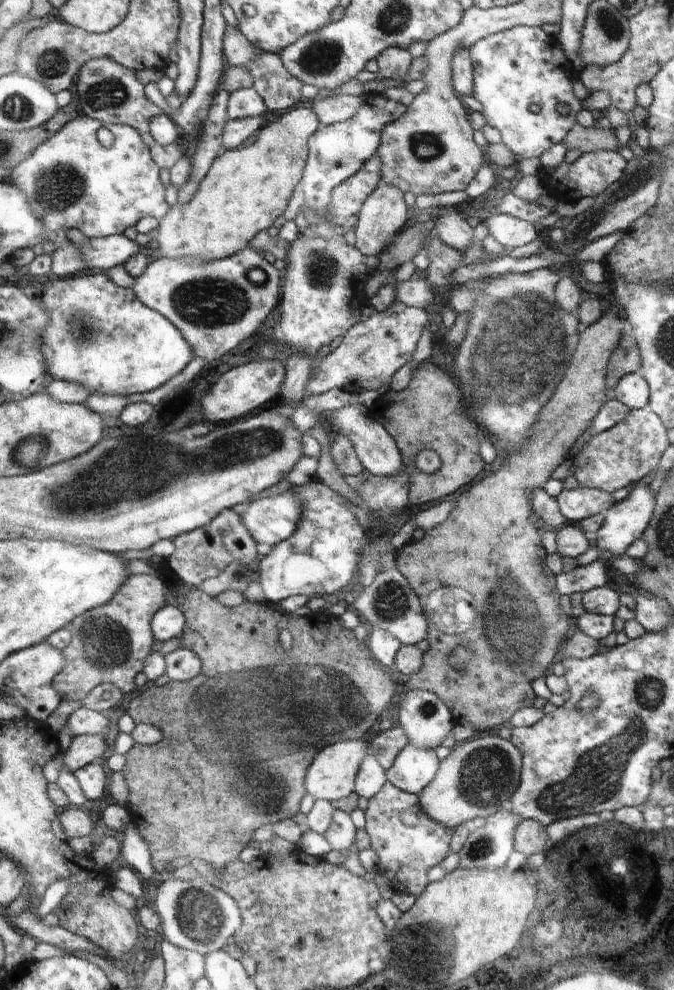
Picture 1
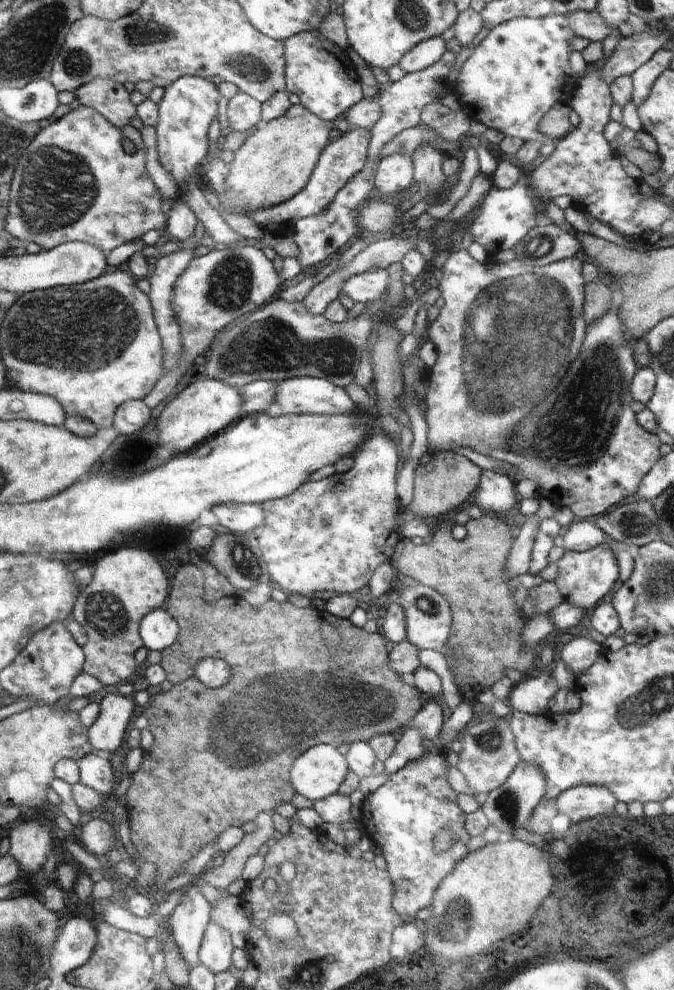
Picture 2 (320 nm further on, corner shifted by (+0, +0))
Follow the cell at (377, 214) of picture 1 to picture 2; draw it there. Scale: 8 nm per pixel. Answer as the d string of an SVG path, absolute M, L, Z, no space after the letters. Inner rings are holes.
M394 153L382 157L376 164L374 173L375 194L389 199L391 192L404 190L412 184L412 157L406 153Z

